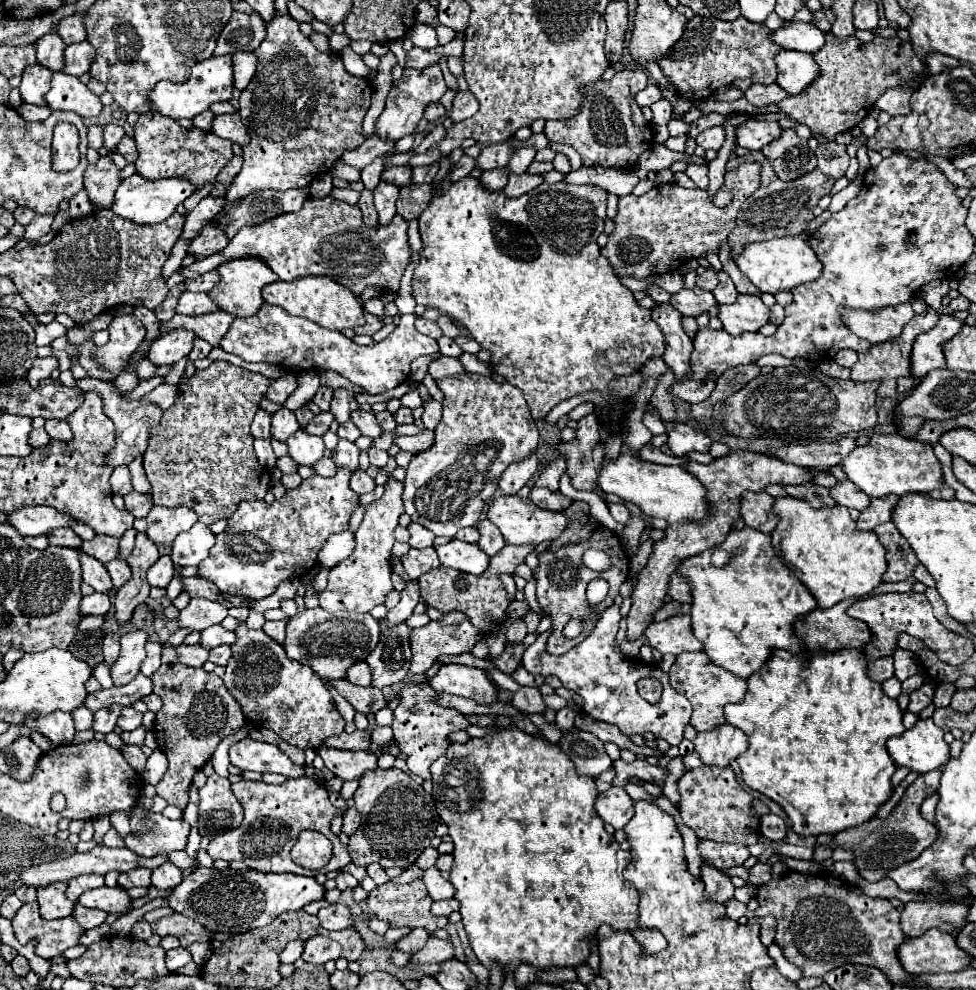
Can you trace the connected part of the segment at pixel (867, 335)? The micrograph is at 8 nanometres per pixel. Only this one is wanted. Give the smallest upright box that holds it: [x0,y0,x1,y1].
[844,303,916,343]

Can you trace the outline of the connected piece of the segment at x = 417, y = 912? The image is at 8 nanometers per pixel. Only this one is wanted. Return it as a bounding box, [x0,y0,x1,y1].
[366,879,448,933]

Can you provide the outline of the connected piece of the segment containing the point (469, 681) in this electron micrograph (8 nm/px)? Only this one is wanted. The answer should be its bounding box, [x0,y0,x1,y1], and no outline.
[428,665,498,705]

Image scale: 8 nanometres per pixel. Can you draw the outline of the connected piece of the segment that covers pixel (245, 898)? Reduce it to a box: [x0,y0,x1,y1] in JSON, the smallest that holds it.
[168,867,324,933]

